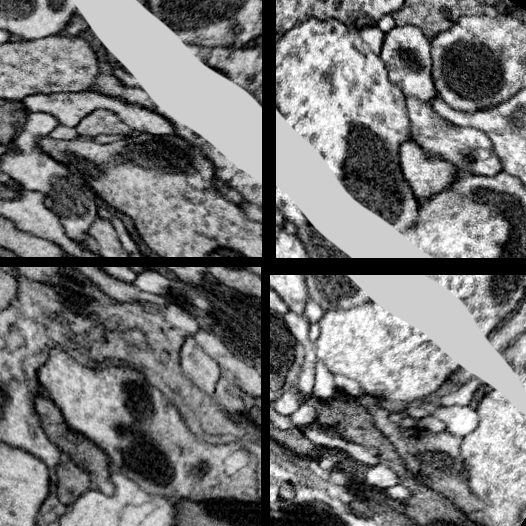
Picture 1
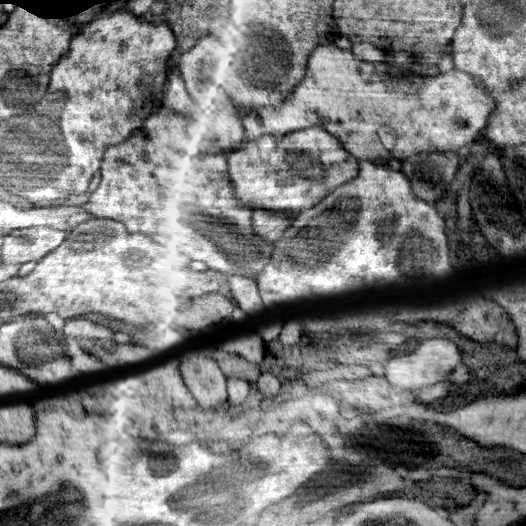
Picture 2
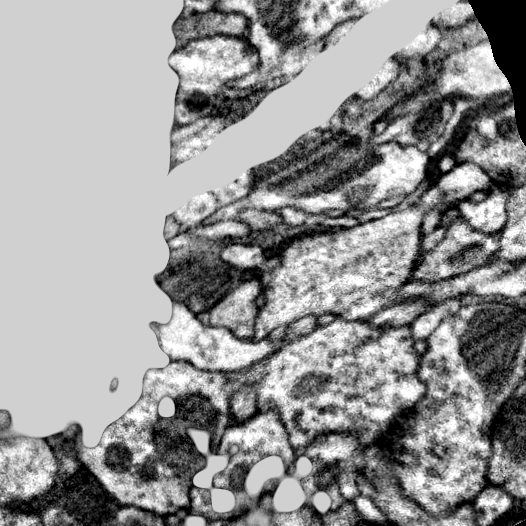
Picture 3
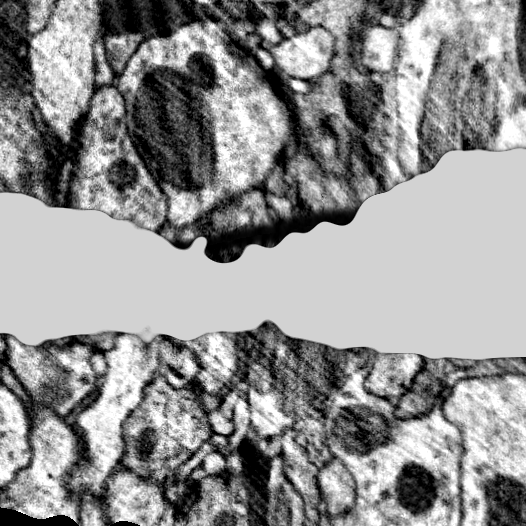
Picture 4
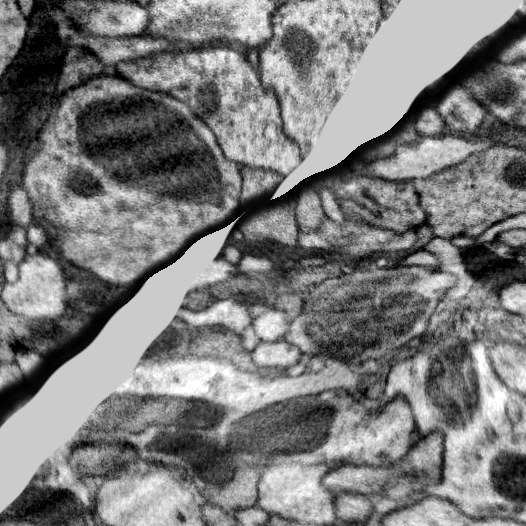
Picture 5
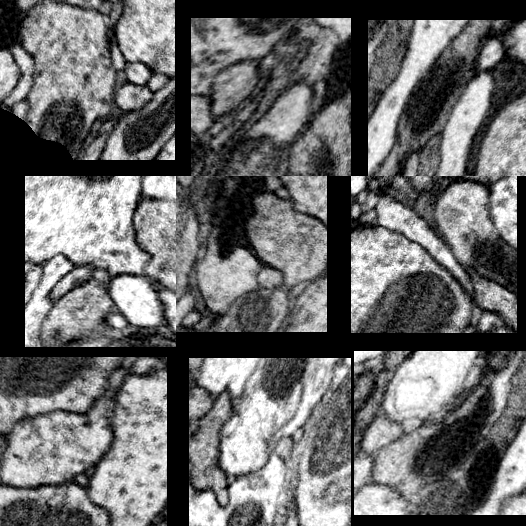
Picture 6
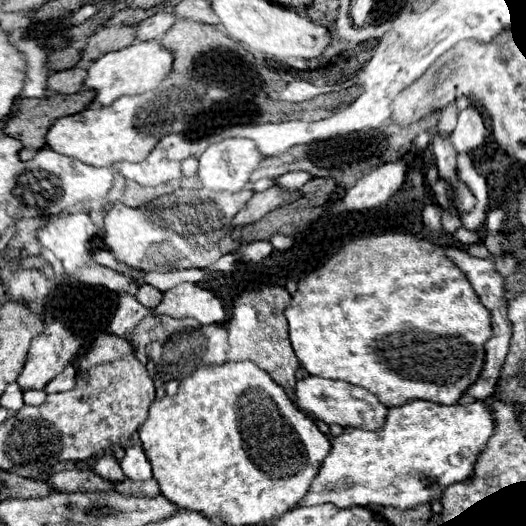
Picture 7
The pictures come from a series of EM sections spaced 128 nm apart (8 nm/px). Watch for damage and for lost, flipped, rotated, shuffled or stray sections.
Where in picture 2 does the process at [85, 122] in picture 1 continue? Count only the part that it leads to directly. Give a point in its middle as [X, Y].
[31, 244]

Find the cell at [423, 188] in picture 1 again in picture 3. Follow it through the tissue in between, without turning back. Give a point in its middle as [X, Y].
[244, 402]

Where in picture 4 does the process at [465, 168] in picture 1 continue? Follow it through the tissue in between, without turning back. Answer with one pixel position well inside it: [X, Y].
[108, 184]

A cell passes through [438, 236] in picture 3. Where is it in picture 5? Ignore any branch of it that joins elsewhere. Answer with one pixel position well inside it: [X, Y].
[392, 207]

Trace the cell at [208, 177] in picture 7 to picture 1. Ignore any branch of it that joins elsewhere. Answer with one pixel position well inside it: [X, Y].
[204, 372]

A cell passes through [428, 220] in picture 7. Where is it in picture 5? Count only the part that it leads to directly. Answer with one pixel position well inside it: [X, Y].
[42, 293]

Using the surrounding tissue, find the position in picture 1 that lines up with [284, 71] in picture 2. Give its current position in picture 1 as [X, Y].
[485, 89]

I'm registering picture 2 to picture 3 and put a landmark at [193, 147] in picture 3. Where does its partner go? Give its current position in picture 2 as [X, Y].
[182, 416]

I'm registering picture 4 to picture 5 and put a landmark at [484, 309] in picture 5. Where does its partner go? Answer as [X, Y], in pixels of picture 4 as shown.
[296, 461]

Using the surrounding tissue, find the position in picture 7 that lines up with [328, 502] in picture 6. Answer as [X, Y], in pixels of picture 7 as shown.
[123, 246]

